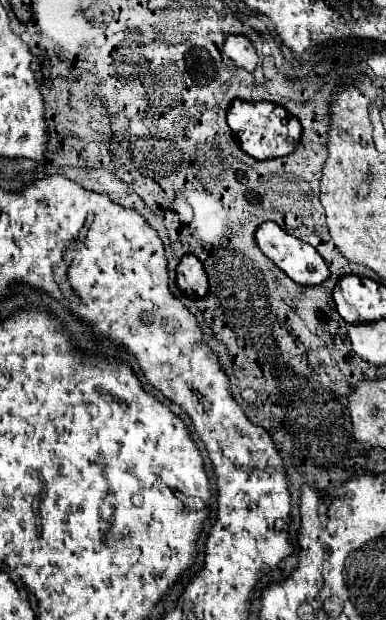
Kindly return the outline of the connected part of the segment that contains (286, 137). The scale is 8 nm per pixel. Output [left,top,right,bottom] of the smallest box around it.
[227,99,301,159]

